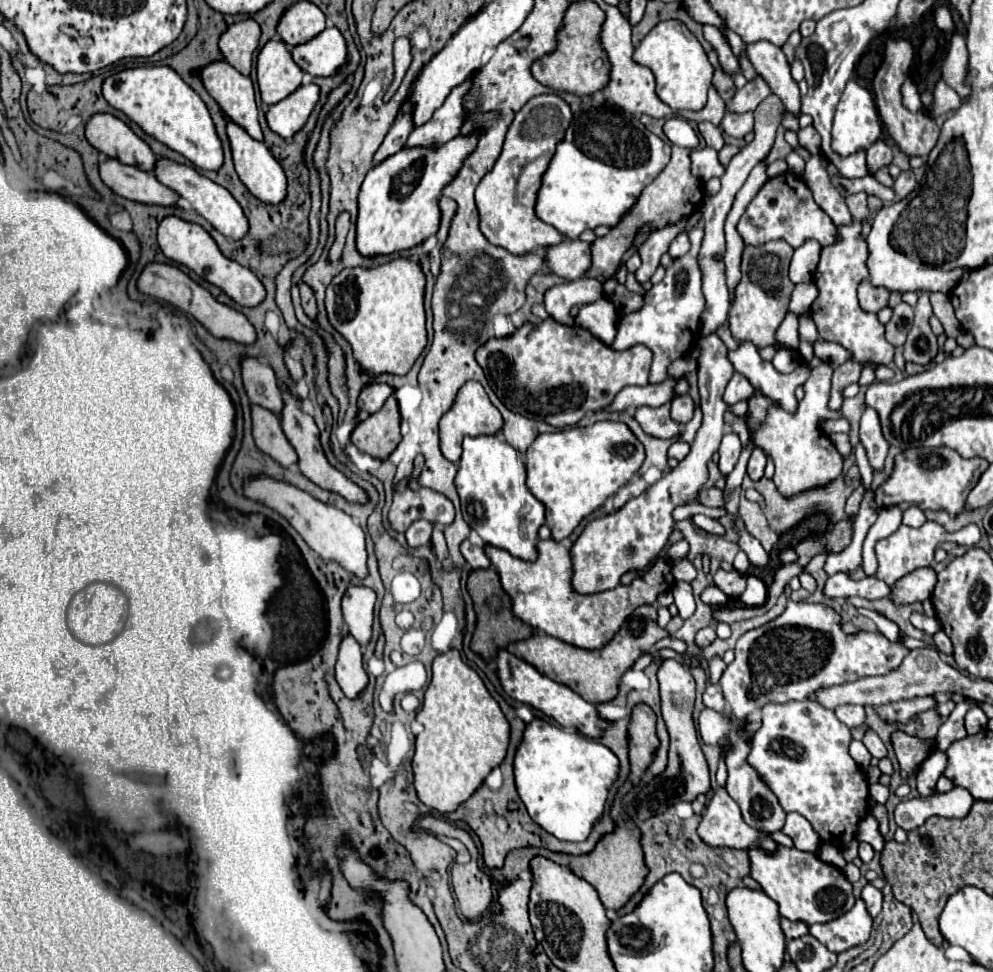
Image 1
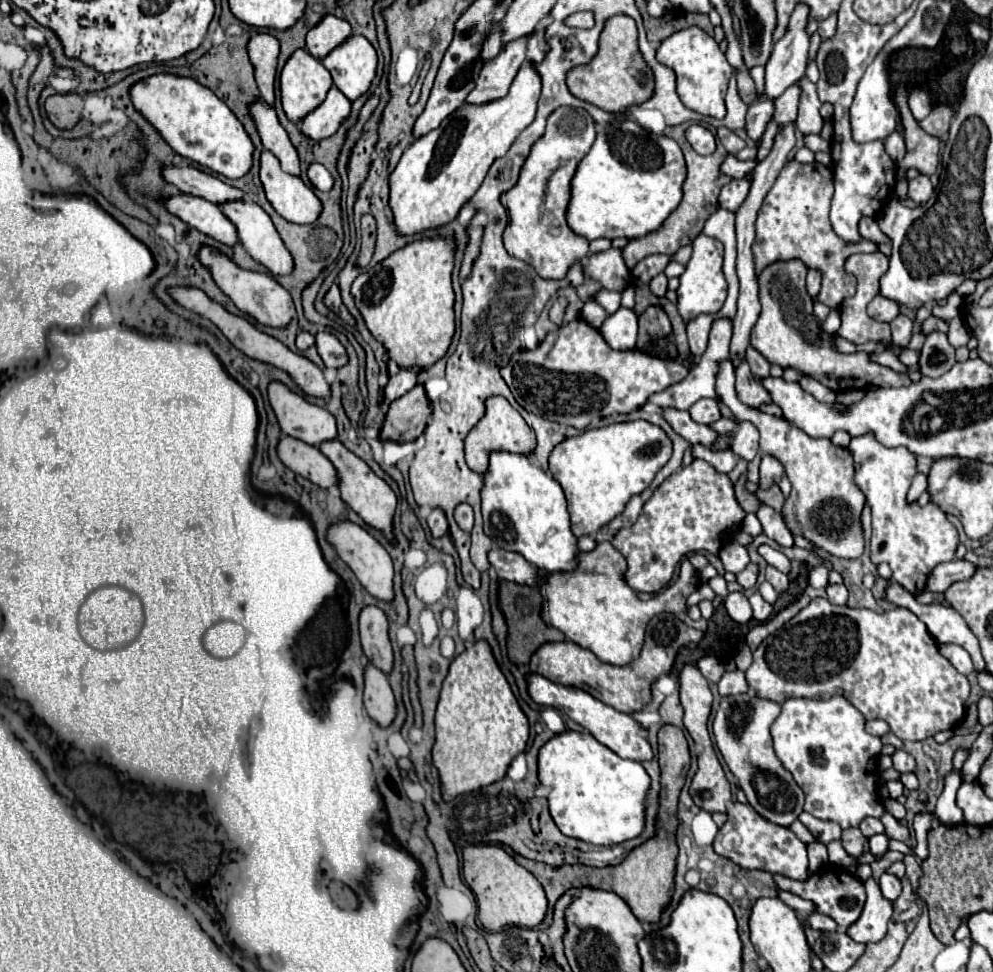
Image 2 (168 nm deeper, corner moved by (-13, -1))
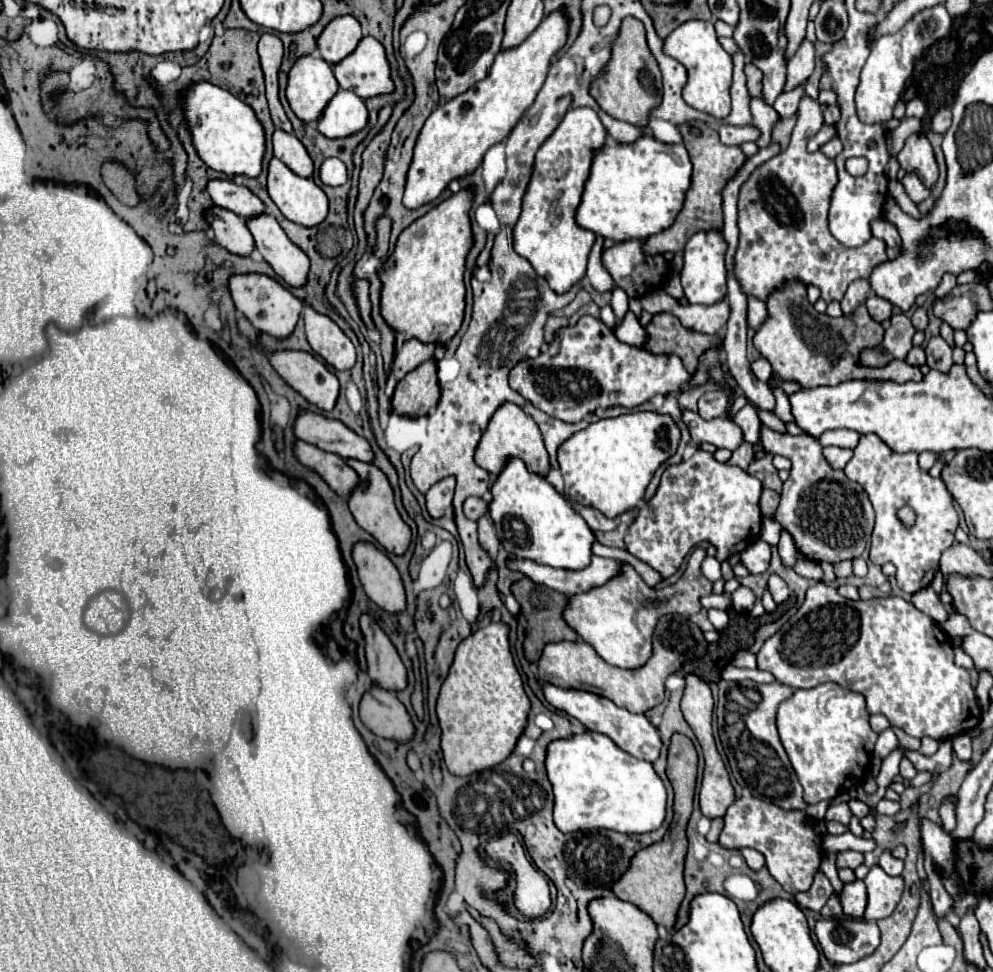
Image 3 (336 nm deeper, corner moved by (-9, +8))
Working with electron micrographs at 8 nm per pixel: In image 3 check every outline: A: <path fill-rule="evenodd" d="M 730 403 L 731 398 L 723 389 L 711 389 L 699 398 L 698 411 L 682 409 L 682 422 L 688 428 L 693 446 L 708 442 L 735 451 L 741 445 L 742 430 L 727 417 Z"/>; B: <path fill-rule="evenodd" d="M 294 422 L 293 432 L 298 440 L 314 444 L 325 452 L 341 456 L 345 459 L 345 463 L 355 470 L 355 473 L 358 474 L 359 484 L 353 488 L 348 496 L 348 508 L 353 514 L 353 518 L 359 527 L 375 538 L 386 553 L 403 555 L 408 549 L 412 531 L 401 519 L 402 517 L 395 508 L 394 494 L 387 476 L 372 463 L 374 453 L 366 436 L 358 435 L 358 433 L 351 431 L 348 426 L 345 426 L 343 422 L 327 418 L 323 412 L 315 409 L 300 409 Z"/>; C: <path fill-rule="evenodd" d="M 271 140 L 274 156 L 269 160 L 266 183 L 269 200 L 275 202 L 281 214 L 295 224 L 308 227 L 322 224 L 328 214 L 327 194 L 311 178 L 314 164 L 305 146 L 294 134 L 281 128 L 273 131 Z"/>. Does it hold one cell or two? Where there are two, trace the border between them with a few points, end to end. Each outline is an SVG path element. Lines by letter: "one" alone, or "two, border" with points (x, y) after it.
A: two, border (698, 411), (705, 419), (726, 416)
B: two, border (345, 459), (347, 457), (355, 457), (371, 463)
C: two, border (274, 156), (295, 173), (310, 178)

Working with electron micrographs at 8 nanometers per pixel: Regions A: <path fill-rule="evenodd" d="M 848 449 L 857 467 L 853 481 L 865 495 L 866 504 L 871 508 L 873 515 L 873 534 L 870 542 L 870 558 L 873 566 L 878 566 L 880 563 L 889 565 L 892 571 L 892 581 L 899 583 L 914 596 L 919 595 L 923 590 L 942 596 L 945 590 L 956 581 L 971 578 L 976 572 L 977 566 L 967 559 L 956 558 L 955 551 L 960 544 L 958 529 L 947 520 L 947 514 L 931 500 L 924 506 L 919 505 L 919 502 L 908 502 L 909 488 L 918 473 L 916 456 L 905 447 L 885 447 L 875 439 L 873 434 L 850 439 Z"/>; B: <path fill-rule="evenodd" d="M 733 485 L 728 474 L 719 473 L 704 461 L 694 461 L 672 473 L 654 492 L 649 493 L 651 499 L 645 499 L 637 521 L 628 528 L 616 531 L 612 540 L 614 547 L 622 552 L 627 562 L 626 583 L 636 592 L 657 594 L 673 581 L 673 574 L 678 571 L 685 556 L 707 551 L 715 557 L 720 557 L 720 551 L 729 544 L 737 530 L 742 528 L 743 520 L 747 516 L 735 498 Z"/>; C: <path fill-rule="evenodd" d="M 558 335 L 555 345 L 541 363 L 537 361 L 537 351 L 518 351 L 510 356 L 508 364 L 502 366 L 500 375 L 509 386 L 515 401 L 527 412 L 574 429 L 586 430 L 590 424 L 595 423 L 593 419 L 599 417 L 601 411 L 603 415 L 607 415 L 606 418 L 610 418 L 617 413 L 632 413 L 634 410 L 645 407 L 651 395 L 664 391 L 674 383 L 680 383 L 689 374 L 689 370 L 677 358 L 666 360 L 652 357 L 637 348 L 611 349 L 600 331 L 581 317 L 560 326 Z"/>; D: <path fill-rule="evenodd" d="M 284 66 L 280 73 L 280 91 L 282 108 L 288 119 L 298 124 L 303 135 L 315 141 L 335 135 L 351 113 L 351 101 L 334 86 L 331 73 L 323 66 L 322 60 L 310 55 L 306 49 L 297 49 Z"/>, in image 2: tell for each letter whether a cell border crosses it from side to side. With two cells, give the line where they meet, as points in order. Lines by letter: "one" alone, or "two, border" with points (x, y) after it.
A: two, border (955, 558), (953, 557), (950, 560), (941, 562), (932, 569), (928, 574), (925, 589)
B: one
C: one
D: two, border (334, 86), (326, 93), (324, 99), (298, 124)

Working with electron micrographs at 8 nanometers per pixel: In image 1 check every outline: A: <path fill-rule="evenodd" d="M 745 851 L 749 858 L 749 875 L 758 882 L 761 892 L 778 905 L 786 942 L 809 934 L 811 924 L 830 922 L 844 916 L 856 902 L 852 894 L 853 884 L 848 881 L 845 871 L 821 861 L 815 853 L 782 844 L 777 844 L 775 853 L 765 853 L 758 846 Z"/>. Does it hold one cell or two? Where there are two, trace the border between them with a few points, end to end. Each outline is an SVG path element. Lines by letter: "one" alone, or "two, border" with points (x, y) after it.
A: two, border (781, 918), (786, 917), (803, 921), (808, 925)

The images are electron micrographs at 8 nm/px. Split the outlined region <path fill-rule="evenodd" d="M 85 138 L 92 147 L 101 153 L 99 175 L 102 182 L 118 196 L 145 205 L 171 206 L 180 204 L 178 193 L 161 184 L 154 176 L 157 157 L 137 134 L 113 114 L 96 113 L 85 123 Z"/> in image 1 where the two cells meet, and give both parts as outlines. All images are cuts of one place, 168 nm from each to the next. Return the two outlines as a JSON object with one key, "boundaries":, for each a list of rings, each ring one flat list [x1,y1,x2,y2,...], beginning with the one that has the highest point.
{"boundaries":[[[106,112,96,113,85,123,85,138,92,147,101,153,102,157,117,158,125,165,136,166,145,173,153,173,157,157,152,150,137,134,113,114]],[[104,157,99,163,102,182,118,196,145,205,171,206,180,204,178,193,161,184,153,173,125,165,117,158]]]}

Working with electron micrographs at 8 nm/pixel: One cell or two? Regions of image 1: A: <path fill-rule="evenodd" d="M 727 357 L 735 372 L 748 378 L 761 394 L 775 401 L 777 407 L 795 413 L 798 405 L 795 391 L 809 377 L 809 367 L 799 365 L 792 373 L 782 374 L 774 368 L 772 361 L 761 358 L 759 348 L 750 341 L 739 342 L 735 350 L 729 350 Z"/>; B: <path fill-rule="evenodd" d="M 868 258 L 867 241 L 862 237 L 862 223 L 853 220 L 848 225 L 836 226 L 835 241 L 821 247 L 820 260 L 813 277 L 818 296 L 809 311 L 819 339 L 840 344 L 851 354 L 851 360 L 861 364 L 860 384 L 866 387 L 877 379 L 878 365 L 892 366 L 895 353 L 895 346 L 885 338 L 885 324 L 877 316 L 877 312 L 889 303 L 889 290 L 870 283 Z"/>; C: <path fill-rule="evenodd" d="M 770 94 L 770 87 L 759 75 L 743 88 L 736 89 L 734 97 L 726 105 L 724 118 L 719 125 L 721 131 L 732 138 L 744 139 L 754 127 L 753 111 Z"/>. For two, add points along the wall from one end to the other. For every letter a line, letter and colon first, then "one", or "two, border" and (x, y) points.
A: one
B: two, border (867, 278), (862, 279), (856, 288), (858, 303), (866, 311), (876, 313)
C: two, border (752, 112), (738, 113), (725, 113)

